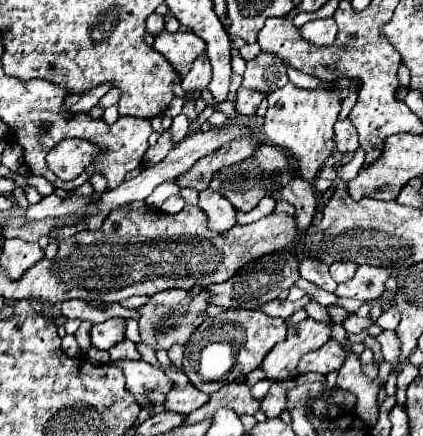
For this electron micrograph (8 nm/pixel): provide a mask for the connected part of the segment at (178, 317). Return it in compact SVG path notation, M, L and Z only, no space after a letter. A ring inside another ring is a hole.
M171 289L161 291L149 299L149 303L141 305L139 311L139 333L141 341L151 345L155 351L171 349L173 345L185 345L193 331L209 317L205 311L209 307L209 293L207 289L201 289L197 295L191 295L191 291L185 289Z

